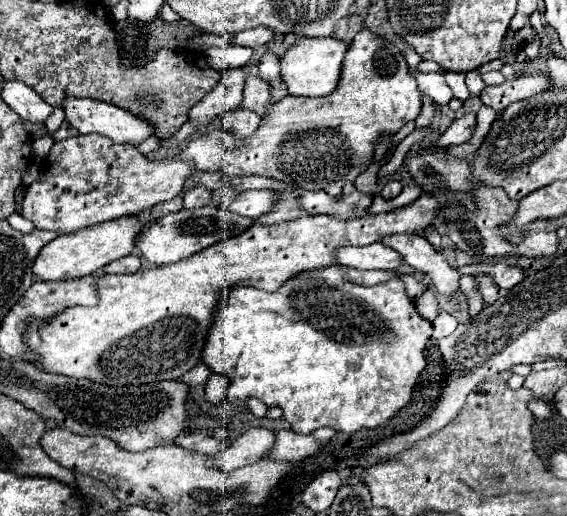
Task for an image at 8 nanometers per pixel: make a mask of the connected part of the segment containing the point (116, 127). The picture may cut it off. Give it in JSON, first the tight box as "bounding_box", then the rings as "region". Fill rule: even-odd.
{"bounding_box":[63,96,153,146],"region":[[[65,96],[65,100],[63,100],[63,112],[65,112],[65,122],[69,122],[79,134],[97,132],[101,136],[111,138],[115,144],[131,144],[131,146],[137,146],[145,138],[149,138],[153,134],[153,128],[145,120],[139,120],[135,114],[131,114],[131,112],[127,112],[123,108],[115,108],[113,104],[99,102],[99,100]]]}

